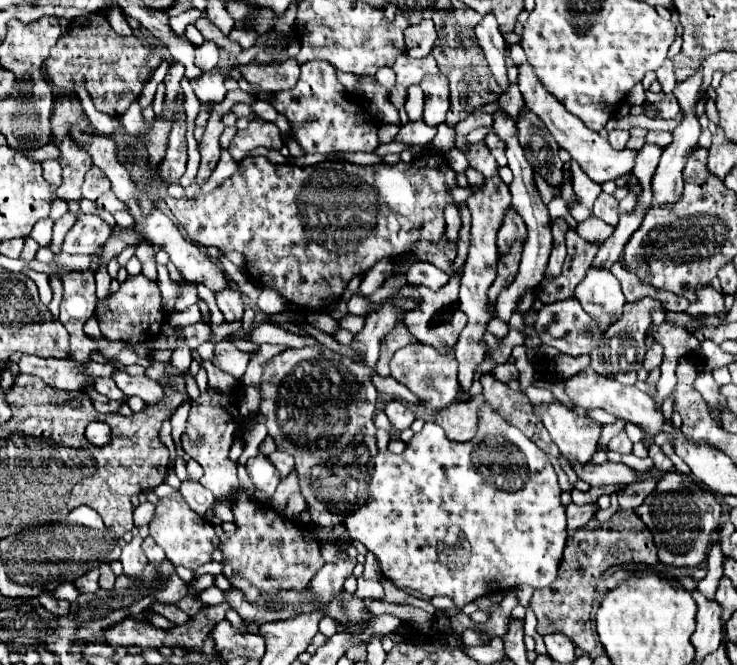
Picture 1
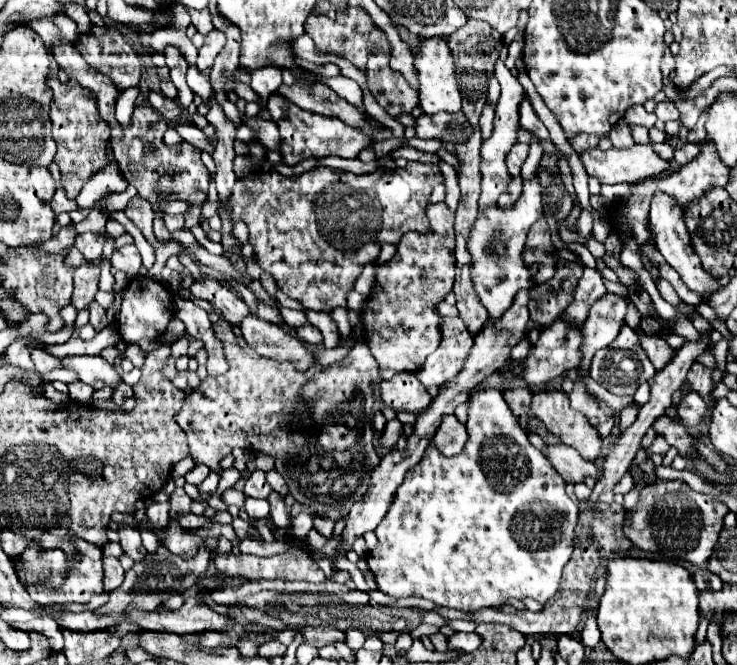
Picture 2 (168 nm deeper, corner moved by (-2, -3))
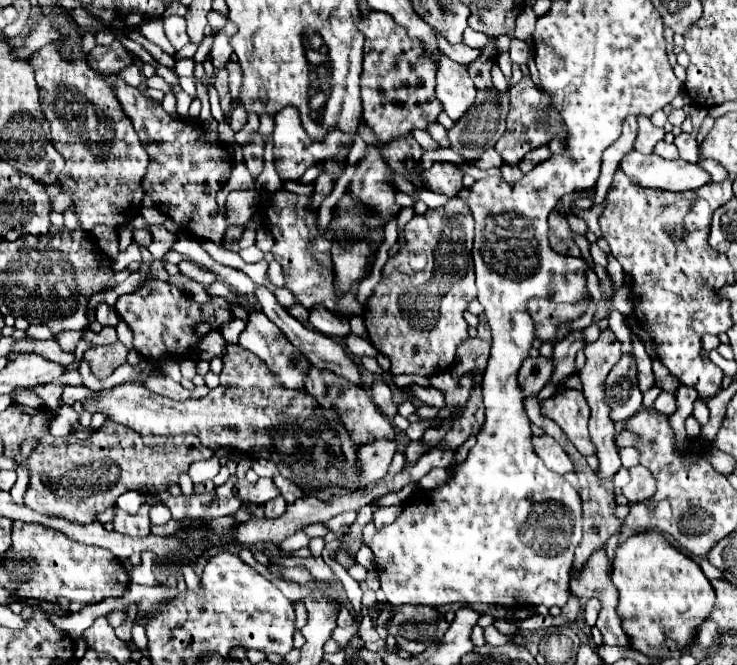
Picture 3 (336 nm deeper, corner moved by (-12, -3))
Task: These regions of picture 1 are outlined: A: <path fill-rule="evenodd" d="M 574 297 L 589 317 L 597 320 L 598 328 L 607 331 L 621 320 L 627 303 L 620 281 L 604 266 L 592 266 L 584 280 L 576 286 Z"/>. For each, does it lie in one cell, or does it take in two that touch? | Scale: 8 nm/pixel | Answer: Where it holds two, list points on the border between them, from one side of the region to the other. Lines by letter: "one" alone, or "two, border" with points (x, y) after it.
A: one

